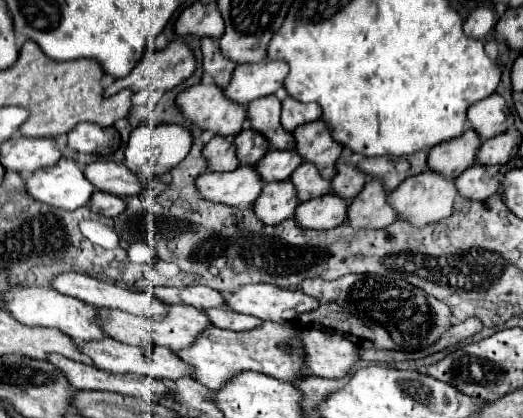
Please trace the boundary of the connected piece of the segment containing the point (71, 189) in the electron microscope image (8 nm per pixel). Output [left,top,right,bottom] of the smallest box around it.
[27,157,95,211]

